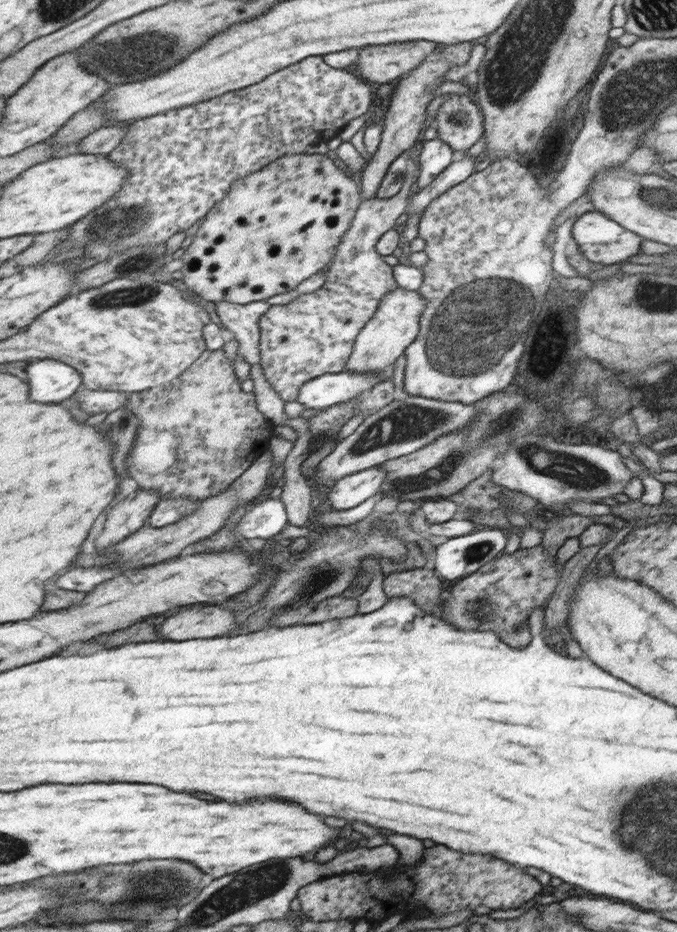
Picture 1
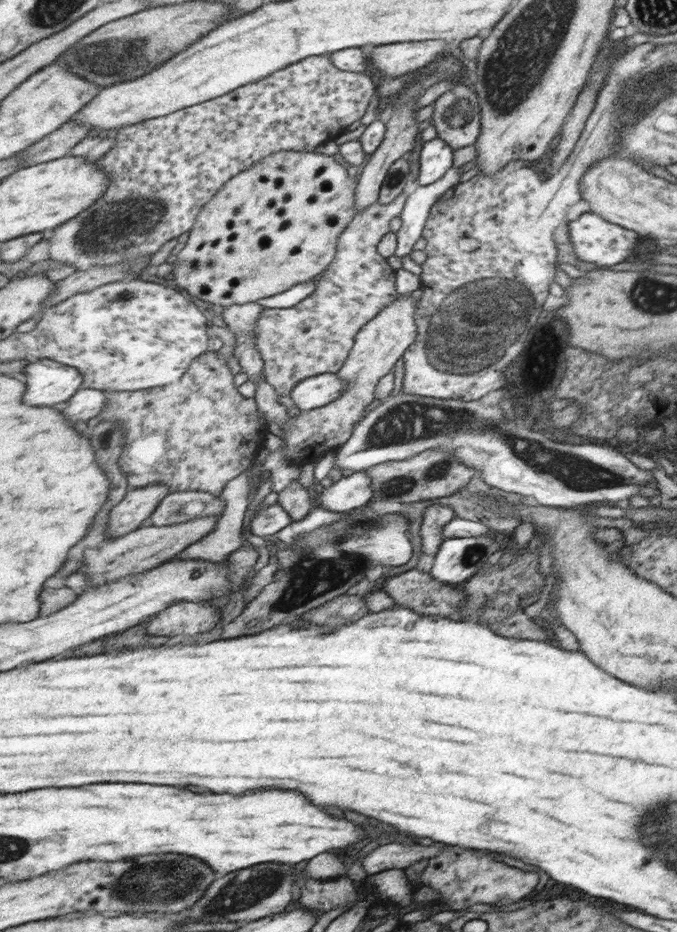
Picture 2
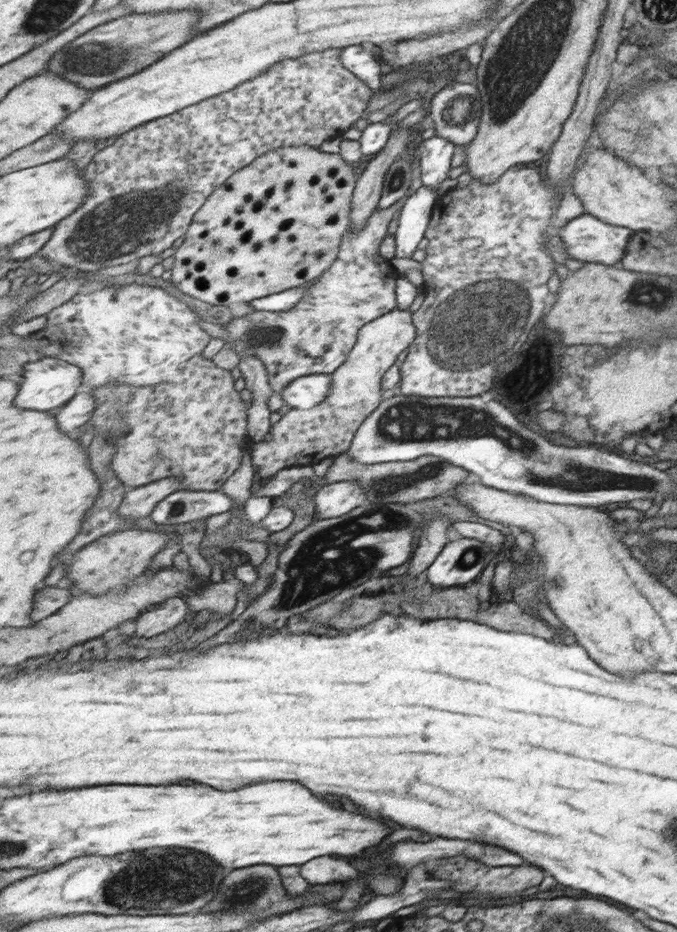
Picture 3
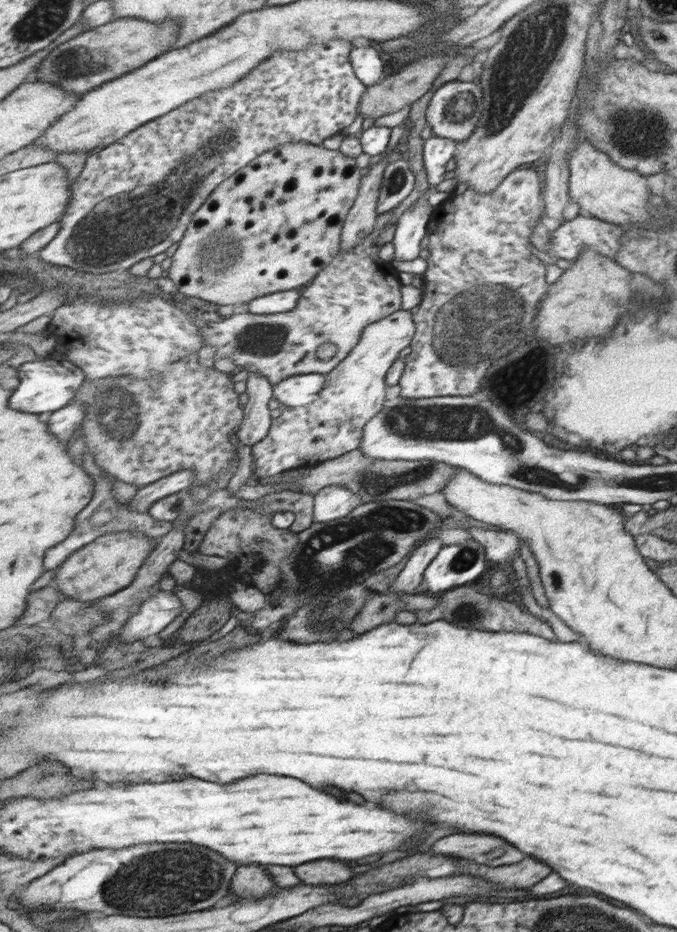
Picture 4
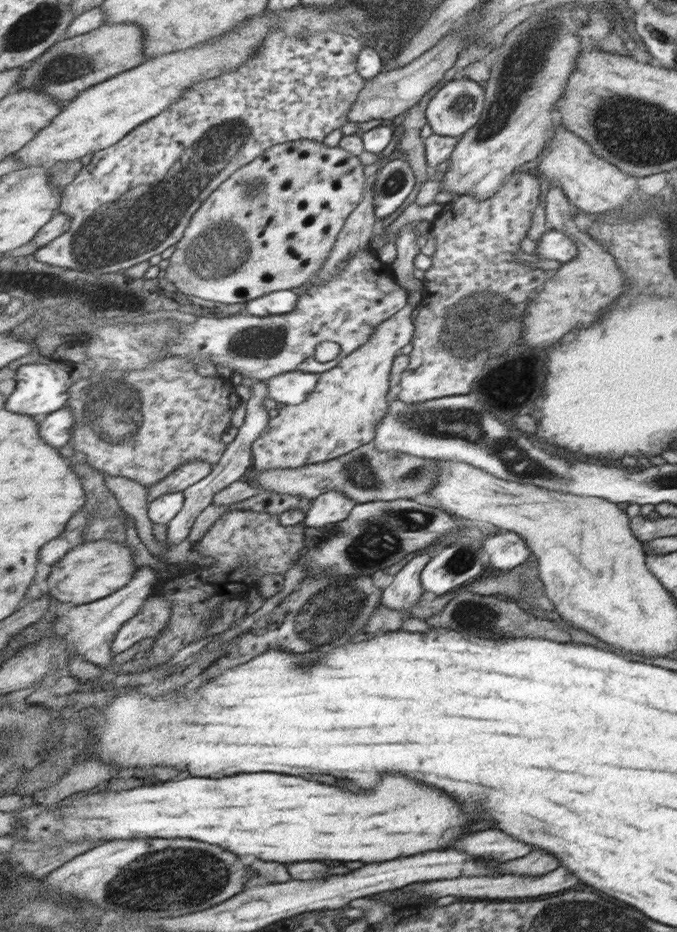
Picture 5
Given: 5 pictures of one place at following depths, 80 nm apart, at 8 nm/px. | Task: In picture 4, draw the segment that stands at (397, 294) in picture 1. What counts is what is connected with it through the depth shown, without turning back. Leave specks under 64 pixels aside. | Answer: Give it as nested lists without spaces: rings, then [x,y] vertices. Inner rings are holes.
[[[404,308],[393,312],[383,320],[377,320],[377,322],[365,326],[359,344],[353,348],[344,361],[340,362],[335,370],[325,374],[327,380],[317,402],[309,407],[285,407],[281,414],[272,421],[269,434],[261,442],[252,446],[252,455],[256,466],[254,472],[260,480],[263,482],[269,477],[274,477],[281,472],[286,473],[291,469],[313,467],[323,461],[343,456],[351,450],[360,448],[368,422],[385,408],[385,402],[388,401],[387,378],[389,369],[399,360],[401,350],[405,350],[407,346],[412,346],[416,330],[414,314]]]

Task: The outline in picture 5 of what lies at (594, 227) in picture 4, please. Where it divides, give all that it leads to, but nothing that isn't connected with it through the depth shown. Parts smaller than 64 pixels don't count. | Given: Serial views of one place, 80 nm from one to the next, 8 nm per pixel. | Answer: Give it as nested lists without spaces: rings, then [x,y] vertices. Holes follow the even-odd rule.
[[[553,228],[546,230],[536,242],[535,257],[537,254],[539,261],[553,260],[563,265],[572,261],[576,257],[577,252],[579,252],[576,243],[573,242],[569,235]]]

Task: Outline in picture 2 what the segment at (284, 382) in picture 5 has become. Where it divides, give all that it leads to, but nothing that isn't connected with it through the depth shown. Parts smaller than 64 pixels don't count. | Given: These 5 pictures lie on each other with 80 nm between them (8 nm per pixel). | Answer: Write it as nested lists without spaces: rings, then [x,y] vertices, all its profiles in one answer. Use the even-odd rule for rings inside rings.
[[[336,373],[317,374],[301,381],[290,394],[293,404],[301,411],[322,408],[341,399],[348,382]]]

